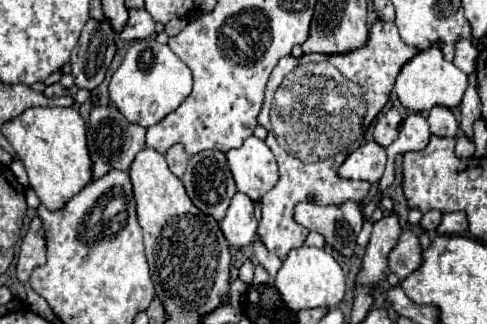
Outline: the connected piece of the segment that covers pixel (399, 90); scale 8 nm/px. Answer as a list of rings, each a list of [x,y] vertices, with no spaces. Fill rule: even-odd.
[[[429,47],[419,51],[413,59],[409,59],[409,63],[405,63],[405,67],[397,75],[393,93],[399,97],[403,107],[407,107],[413,113],[421,113],[429,111],[435,105],[445,105],[449,109],[457,107],[461,103],[465,89],[467,89],[467,75],[453,63],[445,61],[437,47]]]

